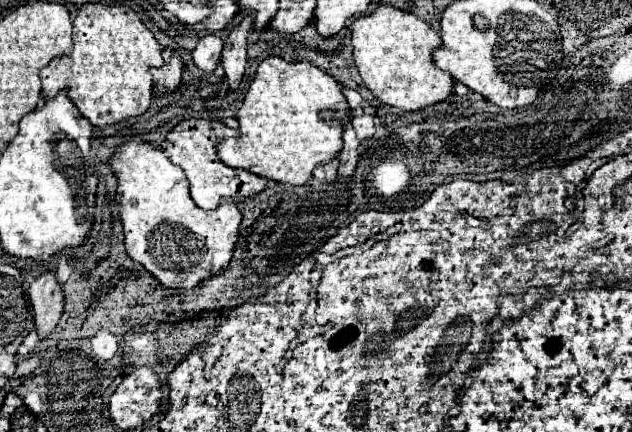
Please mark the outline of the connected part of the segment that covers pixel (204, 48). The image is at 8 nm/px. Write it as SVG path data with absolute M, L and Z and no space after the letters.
M204 35L196 49L192 51L192 59L194 63L202 69L202 71L214 71L218 61L220 61L220 53L222 53L222 37L218 35Z

